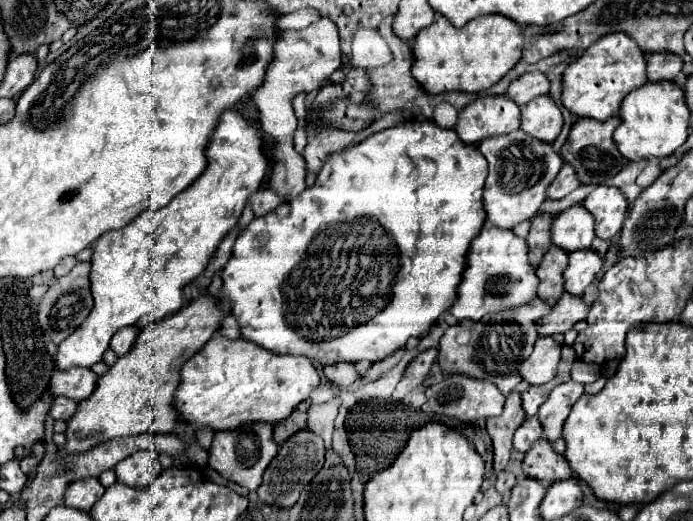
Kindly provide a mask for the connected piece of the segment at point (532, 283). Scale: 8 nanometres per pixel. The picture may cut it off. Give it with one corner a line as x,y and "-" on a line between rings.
486,225
480,235
472,241
466,271
462,275
462,283
458,285
458,297
450,307
450,313
462,321
472,319
480,321
486,313
498,313
516,309
536,297
538,285
536,269
528,261
528,243
526,239
514,235
508,229
500,229
496,225

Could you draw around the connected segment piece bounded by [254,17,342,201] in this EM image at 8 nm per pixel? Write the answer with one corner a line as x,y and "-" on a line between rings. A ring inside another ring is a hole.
324,17
318,25
306,29
288,29
282,33
274,59
266,69
264,85
254,93
254,103
260,111
260,123
268,139
268,155
272,157
272,173
270,173
270,189
280,195
284,201
292,201
300,197
306,189
306,163
294,151
292,135
296,129
296,115
292,101
300,93
320,91
330,85
330,75
340,69
342,65
342,51
340,51
340,37
338,27
332,19

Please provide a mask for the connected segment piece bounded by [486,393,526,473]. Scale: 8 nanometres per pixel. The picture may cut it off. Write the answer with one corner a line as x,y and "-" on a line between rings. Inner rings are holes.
510,393
506,397
504,413
498,417
490,417
486,421
486,429
494,443
494,471
500,473
506,469
512,453
512,437
514,431
522,425
526,413
522,409
522,399
518,393

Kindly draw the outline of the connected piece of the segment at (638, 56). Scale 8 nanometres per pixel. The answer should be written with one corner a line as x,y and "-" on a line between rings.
608,33
592,43
570,67
564,71
564,91
562,103
580,117
590,119
610,119
620,115
620,105
624,97
634,91
638,85
648,81
646,77
646,55
638,47
638,43
626,33

